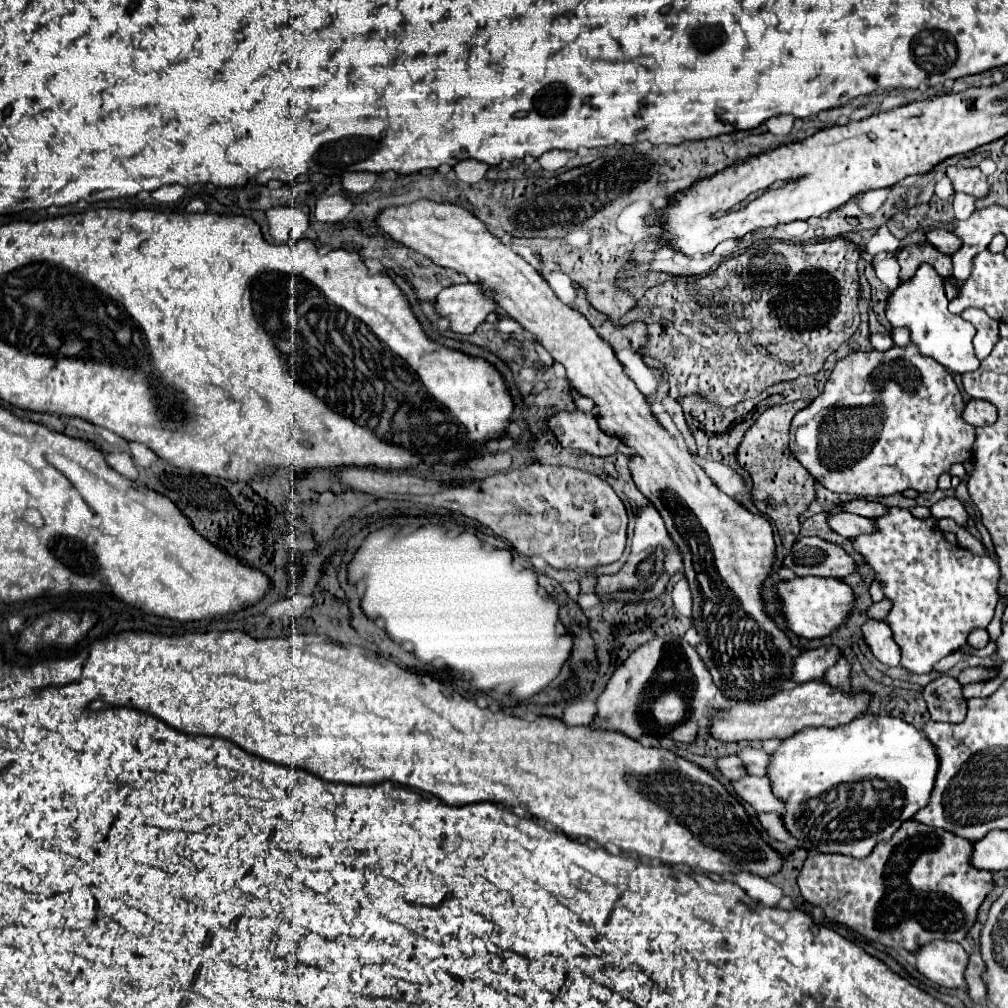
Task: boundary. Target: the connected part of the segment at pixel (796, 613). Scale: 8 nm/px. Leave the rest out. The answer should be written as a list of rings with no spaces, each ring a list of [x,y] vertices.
[[[795,576],[793,580],[777,582],[779,612],[785,618],[785,624],[793,634],[801,638],[823,638],[831,634],[853,608],[855,596],[847,584],[837,578],[815,578],[815,576]]]

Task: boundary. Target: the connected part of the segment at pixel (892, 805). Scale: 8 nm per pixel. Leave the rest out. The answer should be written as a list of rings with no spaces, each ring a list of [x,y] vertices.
[[[865,714],[837,728],[809,728],[785,738],[769,758],[767,778],[773,794],[785,804],[781,820],[801,848],[809,854],[821,852],[865,858],[877,842],[889,840],[905,820],[911,820],[911,816],[927,804],[937,768],[935,748],[923,732],[901,718]]]

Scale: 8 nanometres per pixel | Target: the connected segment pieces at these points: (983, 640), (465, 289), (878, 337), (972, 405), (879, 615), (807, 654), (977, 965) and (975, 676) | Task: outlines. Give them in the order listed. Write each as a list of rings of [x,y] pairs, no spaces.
[[[977,628],[977,630],[973,630],[971,634],[969,634],[969,640],[967,640],[973,648],[985,648],[987,646],[987,642],[989,642],[989,634],[987,634],[987,630],[981,630],[981,628]]]
[[[477,284],[449,286],[435,300],[435,312],[449,320],[449,330],[455,334],[473,334],[495,306],[491,296],[485,296]]]
[[[871,334],[869,342],[875,350],[887,350],[887,348],[893,346],[893,340],[891,340],[889,334]]]
[[[969,400],[963,410],[963,420],[971,426],[993,424],[997,420],[997,408],[985,400]]]
[[[885,598],[885,600],[881,600],[881,602],[877,602],[877,604],[871,604],[871,606],[867,608],[867,618],[883,620],[883,618],[887,616],[889,608],[891,608],[891,602],[889,602],[887,598]]]
[[[821,646],[815,650],[805,650],[797,658],[793,658],[791,680],[797,684],[821,680],[825,670],[831,668],[839,656],[841,656],[841,652],[835,646]]]
[[[979,952],[969,954],[969,964],[965,970],[965,982],[967,982],[967,990],[969,990],[971,1000],[981,1000],[981,1002],[987,1000],[987,990],[985,990],[985,984],[981,980],[983,970],[985,970],[985,964],[981,960],[981,954]]]
[[[967,668],[967,670],[963,670],[959,676],[957,676],[957,682],[961,684],[961,686],[967,686],[967,684],[971,684],[971,682],[981,682],[981,680],[985,680],[985,676],[987,678],[991,678],[995,672],[993,670],[987,670],[987,668]]]

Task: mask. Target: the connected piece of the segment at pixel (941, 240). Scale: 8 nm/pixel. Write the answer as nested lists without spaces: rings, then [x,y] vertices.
[[[933,228],[933,230],[929,230],[927,232],[927,240],[931,244],[935,244],[935,248],[939,252],[943,252],[943,254],[951,254],[951,252],[955,252],[961,246],[961,240],[953,232],[949,232],[945,228]]]

